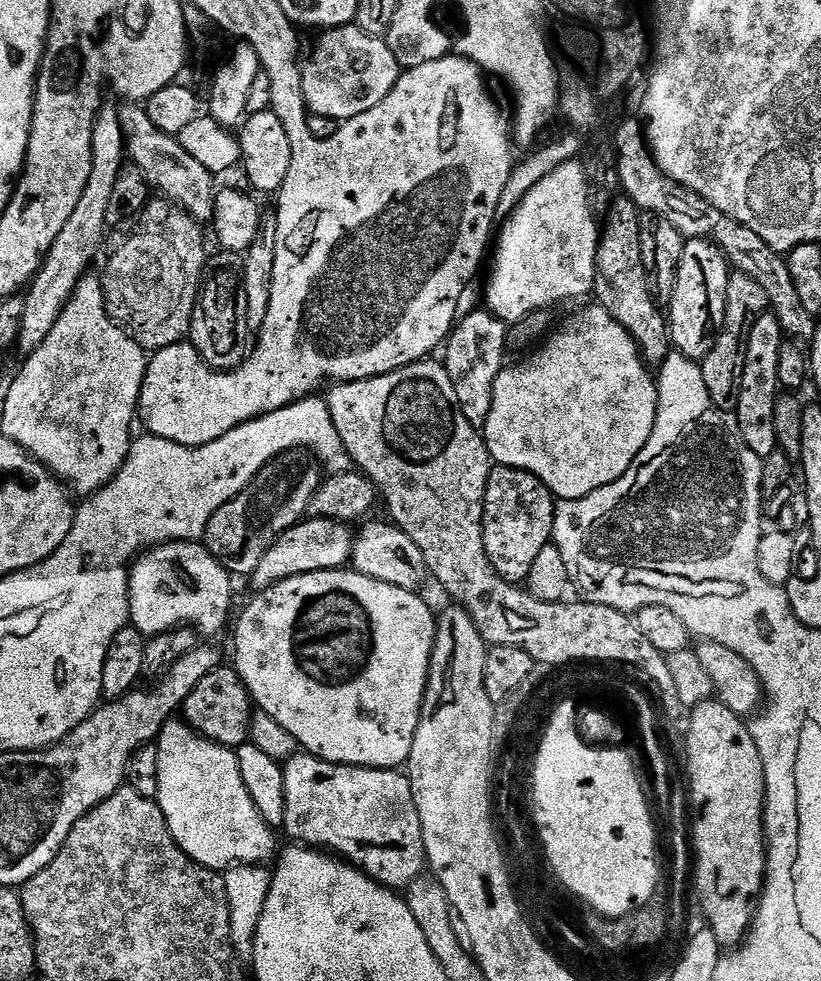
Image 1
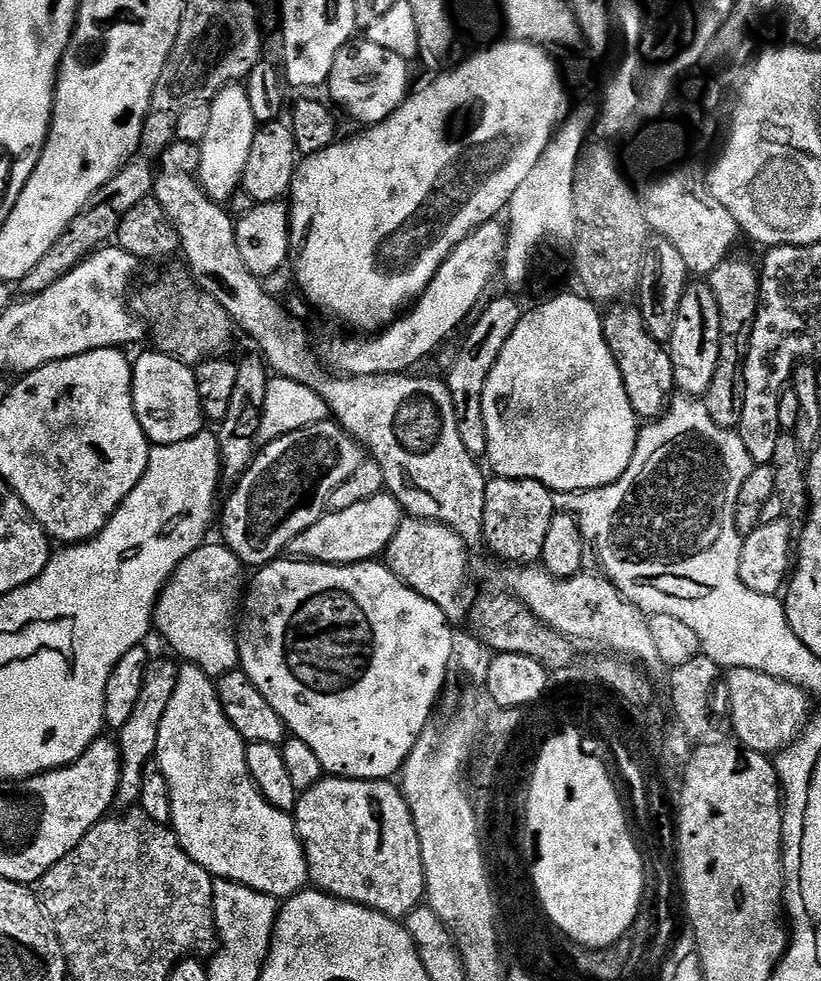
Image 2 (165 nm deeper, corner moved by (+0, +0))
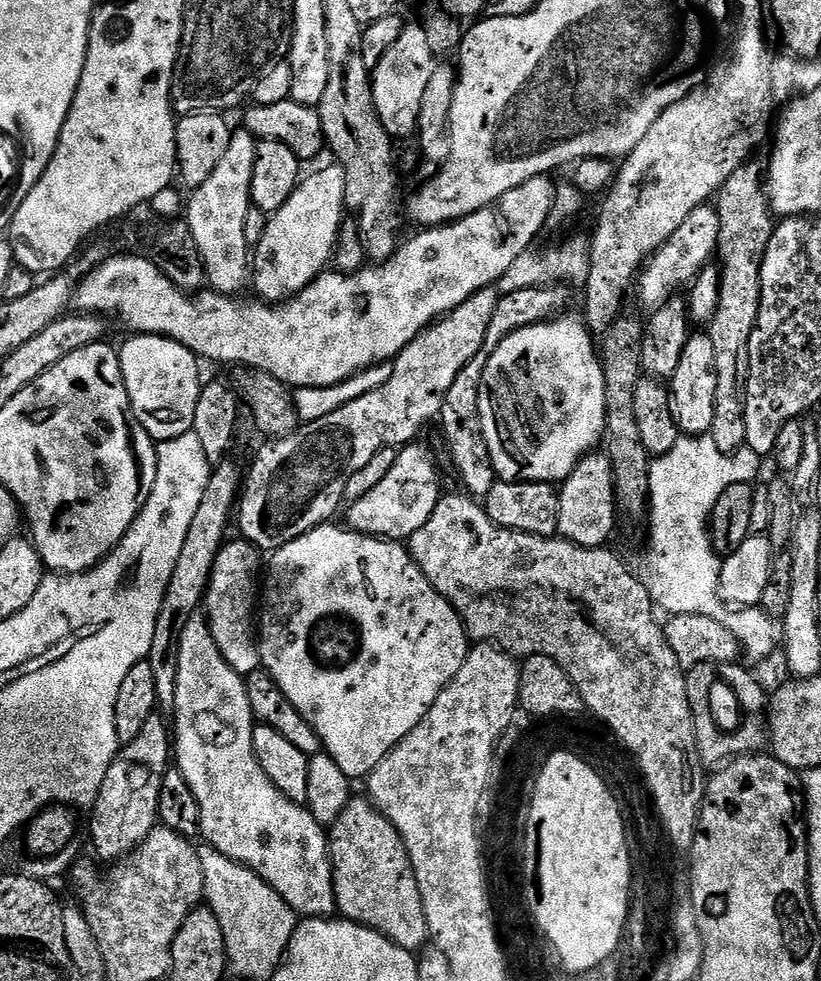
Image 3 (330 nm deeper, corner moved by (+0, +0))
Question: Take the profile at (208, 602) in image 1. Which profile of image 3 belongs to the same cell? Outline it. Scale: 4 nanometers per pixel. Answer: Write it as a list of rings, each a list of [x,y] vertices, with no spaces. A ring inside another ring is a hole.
[[[229,539],[223,545],[213,564],[206,595],[206,615],[208,625],[212,627],[214,642],[218,642],[218,650],[222,650],[222,658],[226,658],[226,662],[239,676],[247,678],[261,667],[258,636],[254,631],[254,613],[262,588],[262,552],[249,540],[235,539]]]

